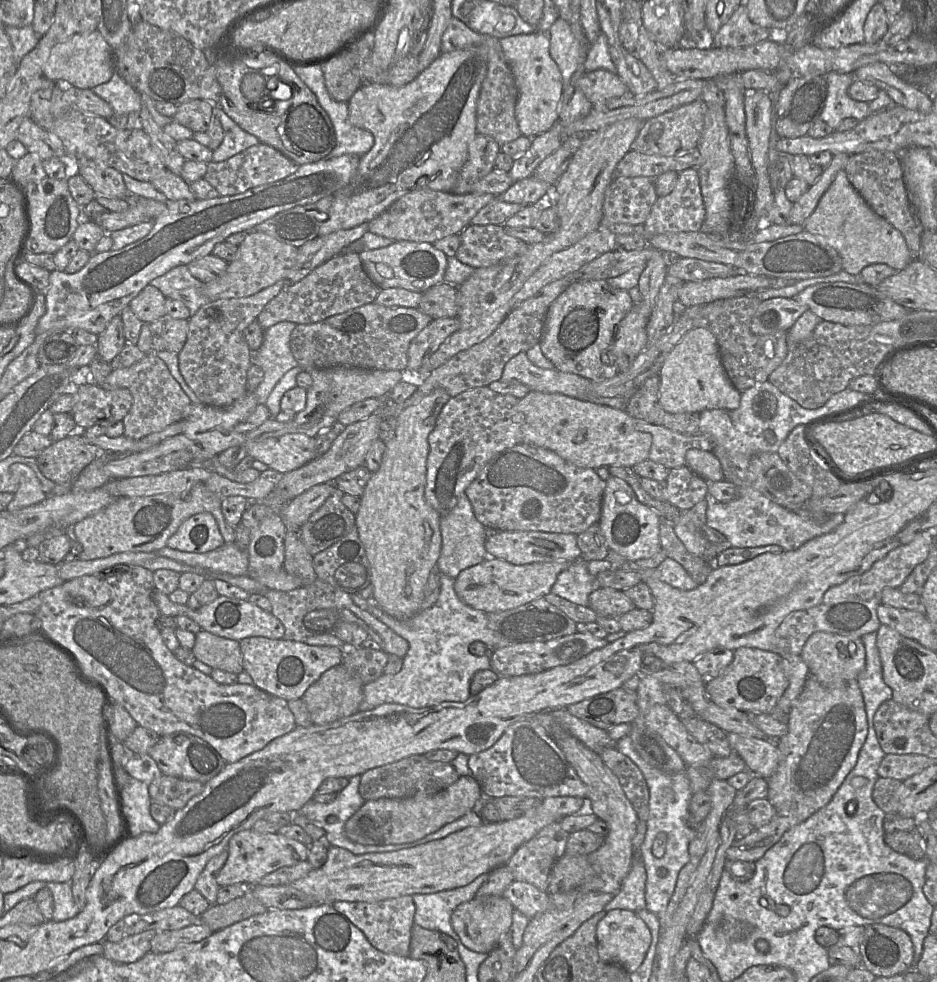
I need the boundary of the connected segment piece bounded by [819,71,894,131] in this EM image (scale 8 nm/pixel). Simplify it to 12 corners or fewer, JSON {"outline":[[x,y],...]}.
{"outline":[[853,73],[826,74],[829,94],[819,119],[834,131],[893,105],[880,90],[873,101],[848,95]]}

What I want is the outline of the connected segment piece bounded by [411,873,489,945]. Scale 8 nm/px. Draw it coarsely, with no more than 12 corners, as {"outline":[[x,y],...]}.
{"outline":[[488,876],[466,886],[412,895],[413,923],[463,945],[451,925],[457,906],[476,896]]}

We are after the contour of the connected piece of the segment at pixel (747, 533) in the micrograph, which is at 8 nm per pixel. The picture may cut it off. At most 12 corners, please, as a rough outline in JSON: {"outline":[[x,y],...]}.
{"outline":[[749,486],[710,499],[706,525],[733,547],[796,550],[833,531]]}

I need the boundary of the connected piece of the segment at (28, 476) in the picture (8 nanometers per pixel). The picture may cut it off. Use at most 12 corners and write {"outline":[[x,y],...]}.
{"outline":[[29,466],[9,470],[18,489],[7,510],[19,510],[46,498]]}

